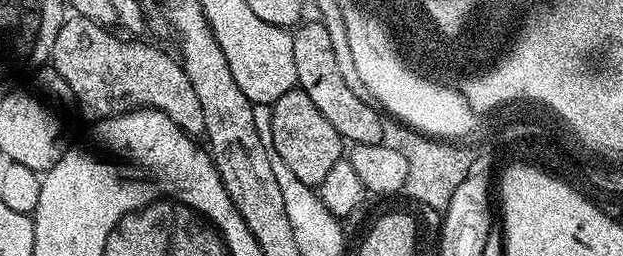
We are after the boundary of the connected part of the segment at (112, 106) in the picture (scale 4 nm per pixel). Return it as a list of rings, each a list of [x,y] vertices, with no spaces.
[[[69,17],[62,24],[58,36],[54,40],[54,48],[50,59],[51,69],[70,88],[75,109],[80,109],[93,123],[103,122],[106,118],[116,118],[119,114],[127,114],[130,110],[162,110],[190,135],[200,136],[204,133],[206,119],[202,117],[202,104],[198,104],[198,96],[194,93],[194,84],[186,76],[183,65],[175,57],[163,54],[148,40],[127,40],[123,42],[109,27],[81,18]]]

